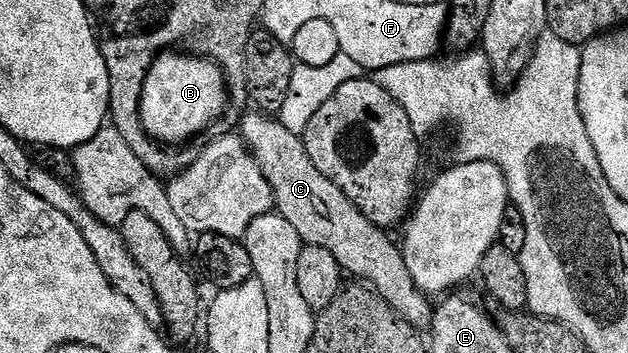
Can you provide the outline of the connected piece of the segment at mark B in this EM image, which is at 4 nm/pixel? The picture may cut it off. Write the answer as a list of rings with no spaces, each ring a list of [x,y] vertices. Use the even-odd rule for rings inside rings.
[[[169,50],[158,56],[141,92],[141,122],[151,138],[167,146],[180,146],[195,134],[201,135],[227,106],[226,84],[218,65],[209,59],[174,53],[178,52]]]

